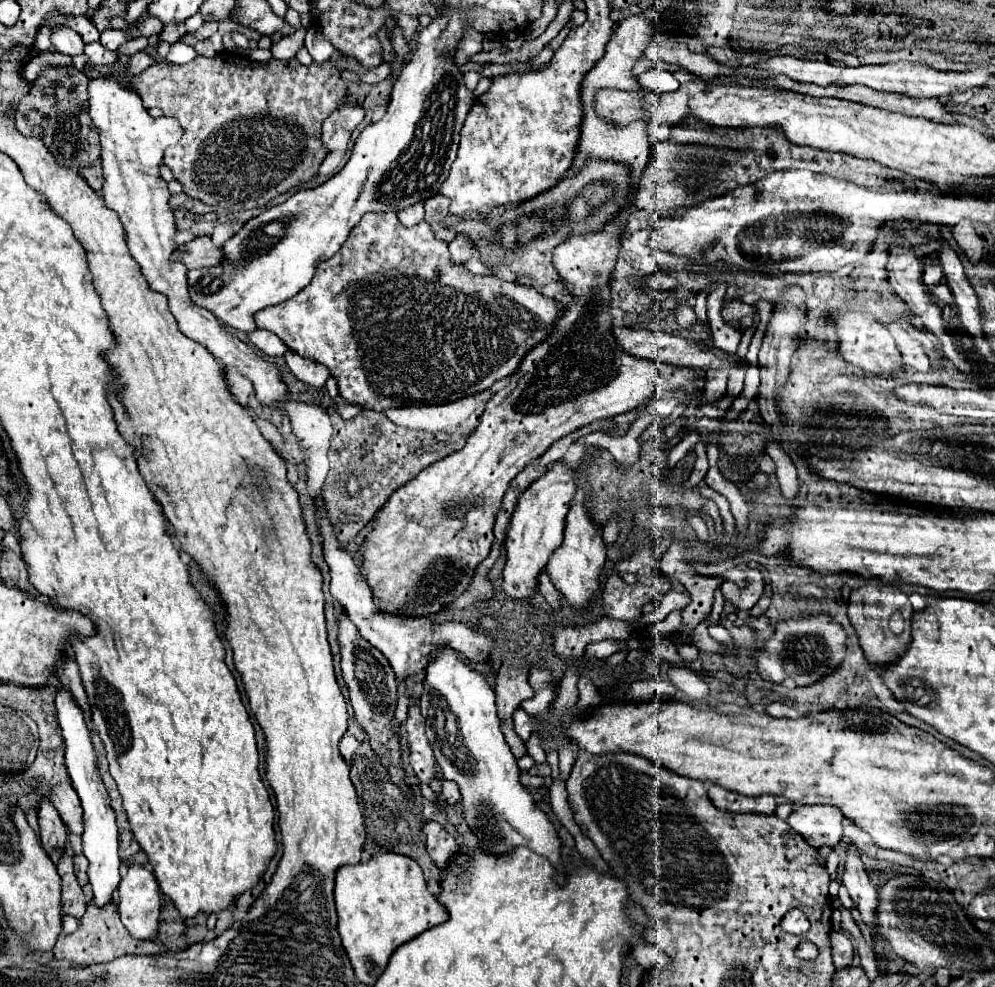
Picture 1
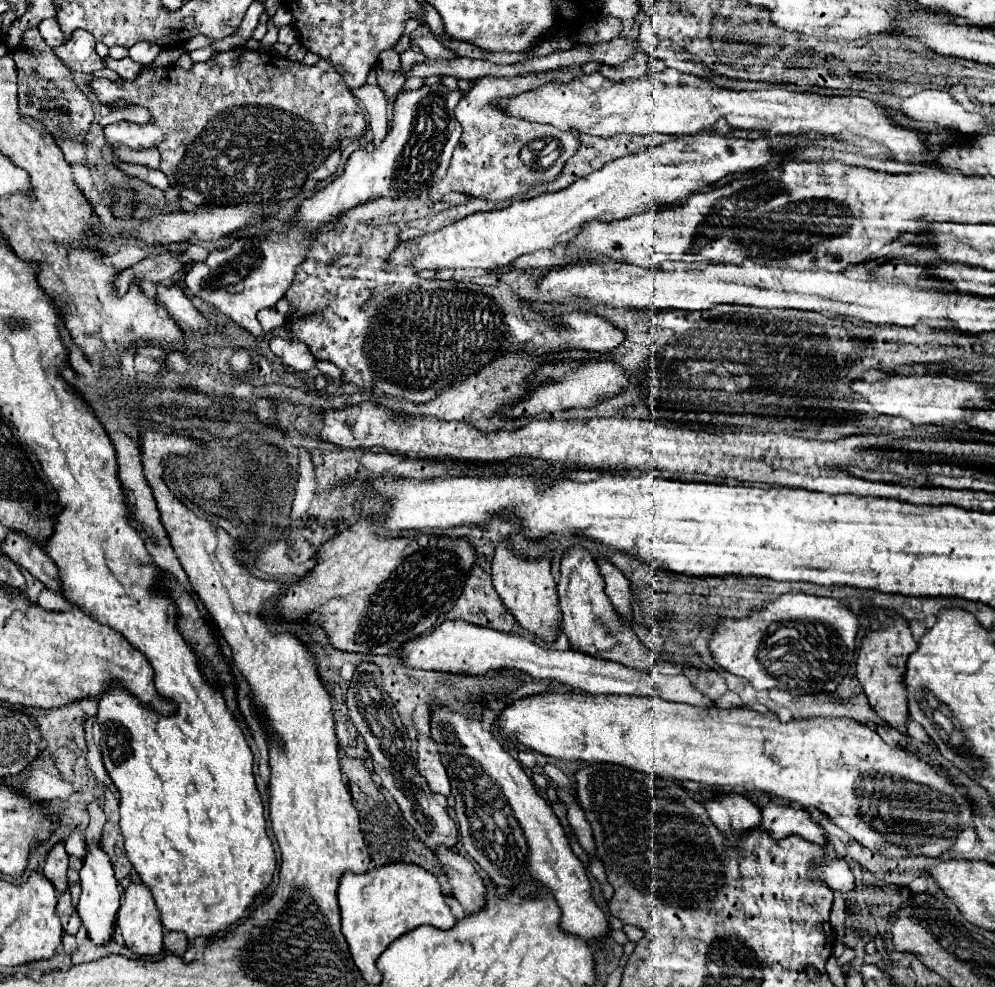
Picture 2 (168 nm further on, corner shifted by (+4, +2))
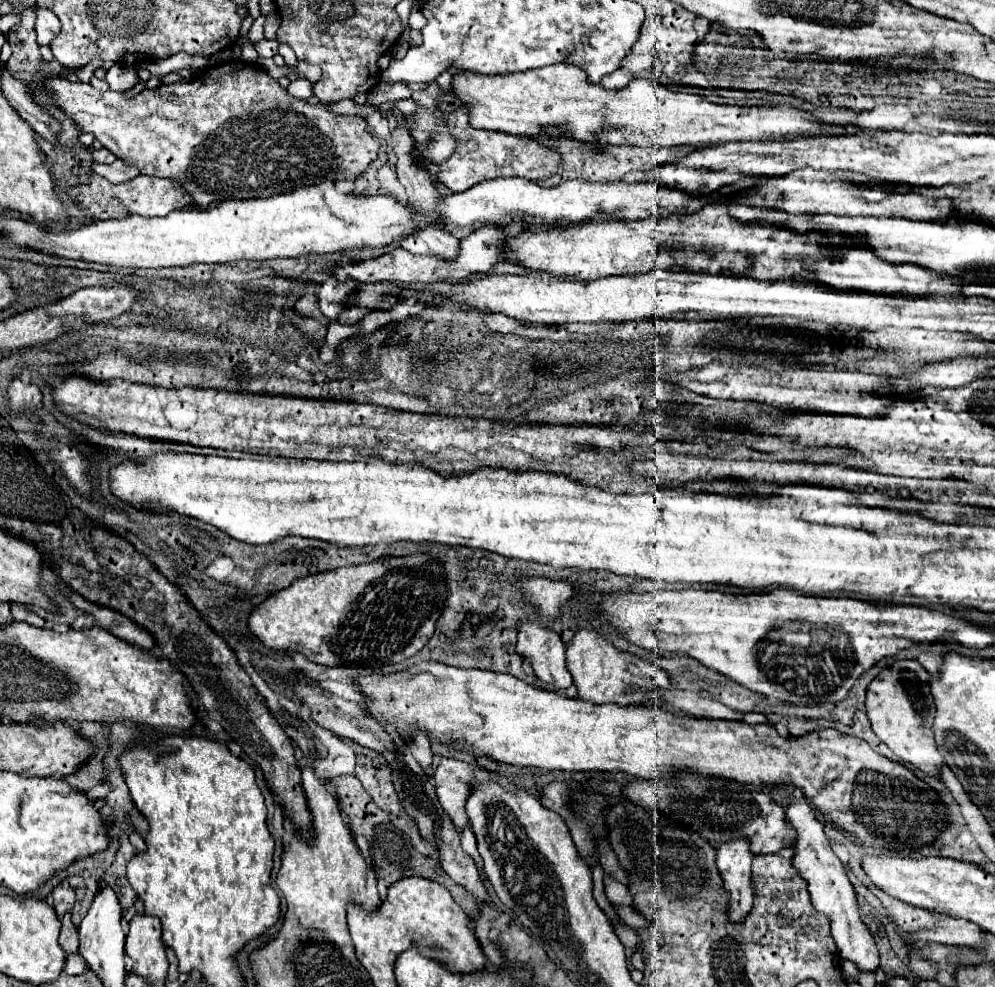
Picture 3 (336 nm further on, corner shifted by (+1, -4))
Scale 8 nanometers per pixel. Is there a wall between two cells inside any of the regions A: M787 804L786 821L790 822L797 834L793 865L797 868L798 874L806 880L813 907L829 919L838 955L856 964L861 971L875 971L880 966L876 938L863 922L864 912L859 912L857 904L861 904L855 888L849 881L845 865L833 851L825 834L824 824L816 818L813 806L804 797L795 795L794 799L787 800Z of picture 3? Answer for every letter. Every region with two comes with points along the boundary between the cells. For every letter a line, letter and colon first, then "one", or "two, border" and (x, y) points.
A: one

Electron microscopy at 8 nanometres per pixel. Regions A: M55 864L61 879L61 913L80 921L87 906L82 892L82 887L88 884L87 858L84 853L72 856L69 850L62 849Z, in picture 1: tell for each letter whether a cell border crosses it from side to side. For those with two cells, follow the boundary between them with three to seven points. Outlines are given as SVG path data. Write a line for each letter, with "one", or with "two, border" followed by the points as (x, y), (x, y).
A: two, border (72, 856), (75, 876), (82, 886)

